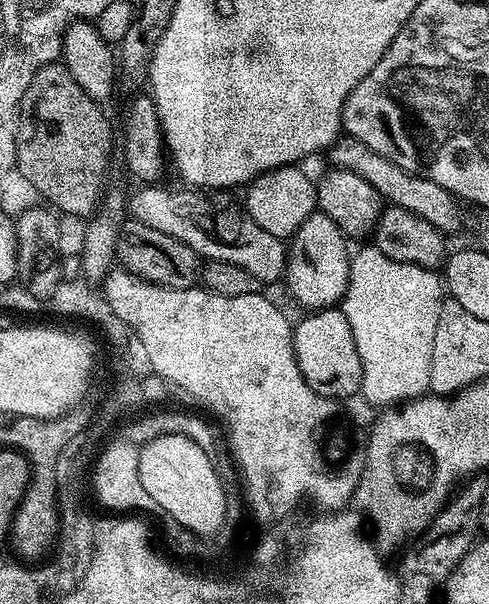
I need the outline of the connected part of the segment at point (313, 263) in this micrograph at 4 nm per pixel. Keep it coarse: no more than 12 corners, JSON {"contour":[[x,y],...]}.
{"contour":[[319,210],[290,237],[284,280],[304,310],[343,301],[344,231]]}

